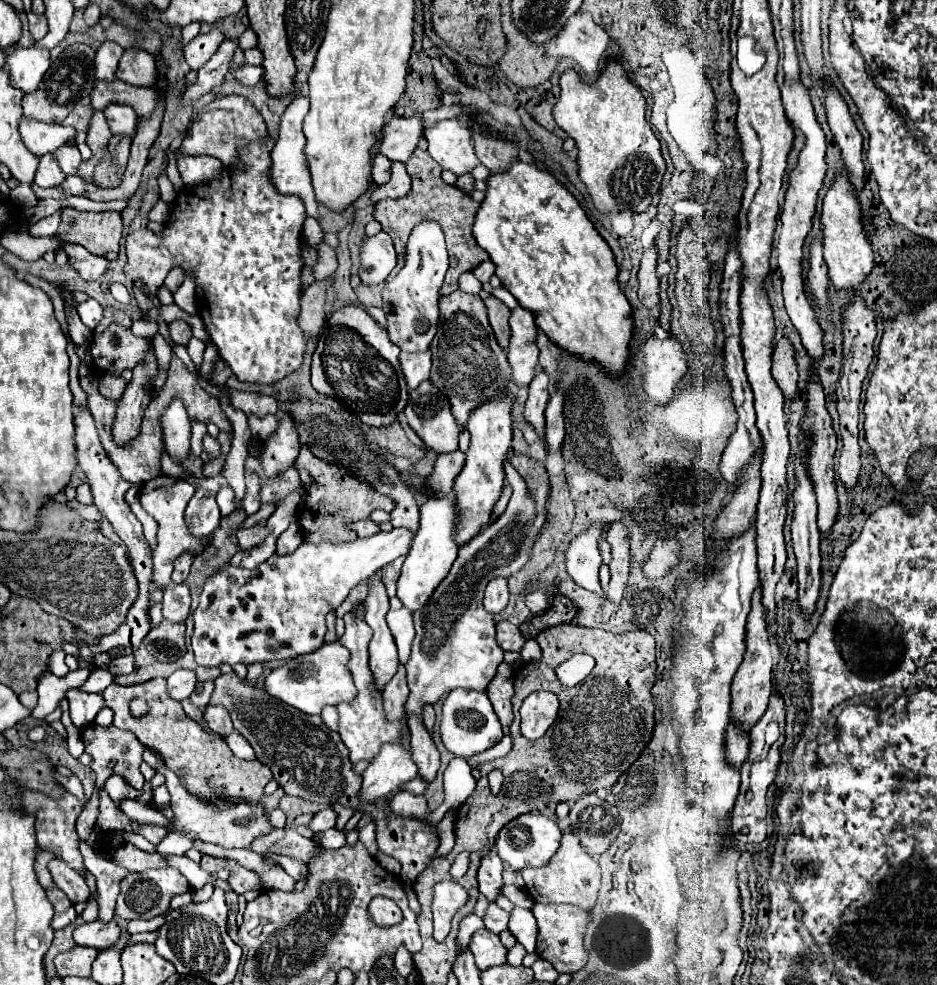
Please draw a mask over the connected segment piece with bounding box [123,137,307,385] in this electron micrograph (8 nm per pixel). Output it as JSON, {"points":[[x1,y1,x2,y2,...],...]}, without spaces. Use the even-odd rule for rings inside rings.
{"points":[[269,137,265,143,263,141,253,141,249,145,243,145,239,147,237,155,239,155,239,161,227,169,223,169,219,173,219,177,215,177,211,183,201,183,201,185,191,185,191,187,183,187,177,195,175,195,175,201,171,201,169,205,169,219,165,221,165,227,161,233,153,233,153,231,147,231,147,233,131,233,127,235,127,243,125,243,125,249,127,249,127,265,123,267,123,273,127,275,127,279,131,279,133,283,135,281,141,281,143,283,143,293,151,299,151,297,157,297,157,291,159,287,163,285,163,279,167,277,167,273,177,265,185,271,185,275,191,275,195,279,195,293,197,293,197,315,203,319,205,323,205,329,211,337,211,341,217,345,217,351,219,351,219,357,231,367,231,371,235,373,235,377,239,381,247,381,247,383,259,383,259,385,271,385,275,381,281,381,285,375,297,371,303,363,303,353,305,353,305,347,307,347,307,337,303,333,303,329,299,327,297,323,297,317,299,317,299,311,301,311,301,271,303,271,303,261,301,261,301,233,303,233,303,223,307,219,307,211,305,211,305,205,303,205,303,199,299,195,283,195,275,189,275,185,271,183,271,149,275,145,275,139]]}

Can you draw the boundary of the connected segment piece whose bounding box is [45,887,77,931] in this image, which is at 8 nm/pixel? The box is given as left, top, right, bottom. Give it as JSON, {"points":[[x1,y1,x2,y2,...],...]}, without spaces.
{"points":[[55,887,45,889,45,893,47,893,47,899,51,901,53,911,55,911,55,915,51,919,51,927,57,931,57,929,63,929,65,925,73,923,77,913,73,913,73,903,67,899,67,895]]}

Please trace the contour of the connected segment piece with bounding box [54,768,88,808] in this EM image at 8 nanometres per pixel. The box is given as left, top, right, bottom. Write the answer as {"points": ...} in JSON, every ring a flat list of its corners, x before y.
{"points":[[54,768,54,777,67,789,67,791,74,794,79,801,81,801,81,805,84,808,88,799,85,797,85,793,79,779,75,776,65,777,61,775,56,768]]}

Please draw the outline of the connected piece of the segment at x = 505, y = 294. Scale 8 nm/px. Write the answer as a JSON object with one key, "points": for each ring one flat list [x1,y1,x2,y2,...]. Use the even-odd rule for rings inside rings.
{"points":[[497,287,497,289,493,289,491,293,493,293,493,295,495,295,499,301,503,301,503,303,505,303,509,309,515,309,515,307,519,305,519,303,515,301,515,297,513,297,513,295,511,295,511,293,509,293,505,287]]}

